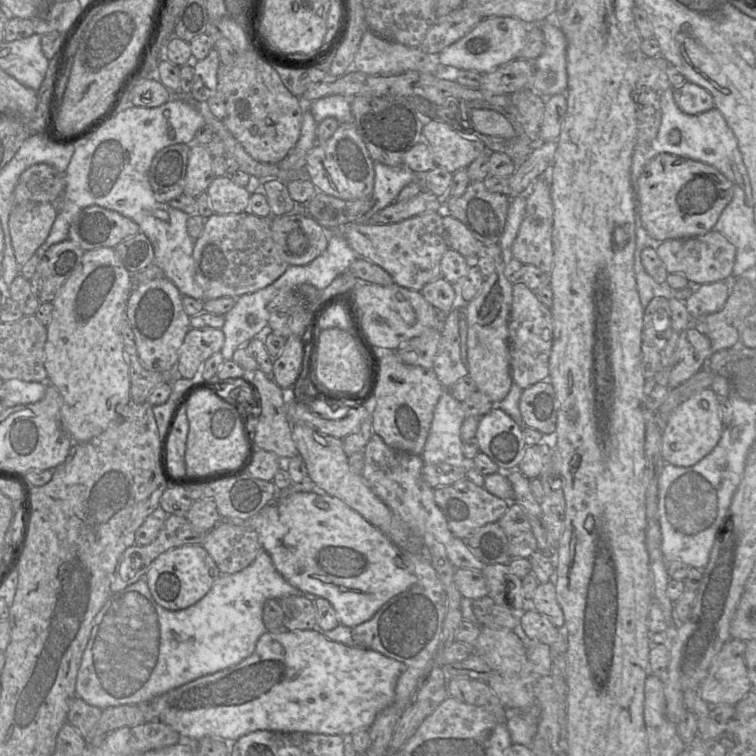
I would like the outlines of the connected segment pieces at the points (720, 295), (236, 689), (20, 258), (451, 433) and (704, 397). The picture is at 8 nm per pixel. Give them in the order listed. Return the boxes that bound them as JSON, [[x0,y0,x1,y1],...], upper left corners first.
[[685,281,729,318],[150,629,405,741],[9,203,58,266],[421,388,472,466],[661,388,724,467]]

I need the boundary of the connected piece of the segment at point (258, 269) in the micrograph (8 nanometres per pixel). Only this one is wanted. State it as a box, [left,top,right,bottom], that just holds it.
[193,211,288,299]

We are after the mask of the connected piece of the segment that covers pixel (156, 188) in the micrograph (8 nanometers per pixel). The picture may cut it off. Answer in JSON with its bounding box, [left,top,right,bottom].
[148,144,190,203]

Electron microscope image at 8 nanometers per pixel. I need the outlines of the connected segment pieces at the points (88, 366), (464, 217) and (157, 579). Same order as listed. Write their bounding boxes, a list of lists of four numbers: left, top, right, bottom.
[[45,248,133,443],[445,181,511,246],[145,545,221,611]]

